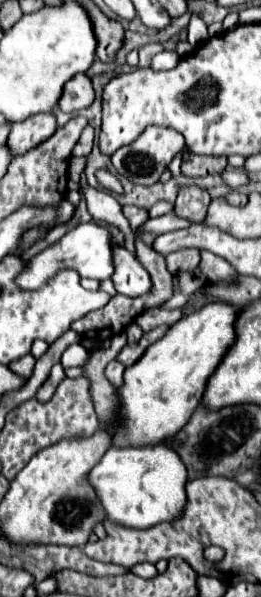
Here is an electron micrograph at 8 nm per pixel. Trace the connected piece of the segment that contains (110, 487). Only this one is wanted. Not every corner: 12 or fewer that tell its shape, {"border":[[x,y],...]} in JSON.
{"border":[[166,445],[110,447],[88,473],[104,523],[148,529],[186,503]]}

